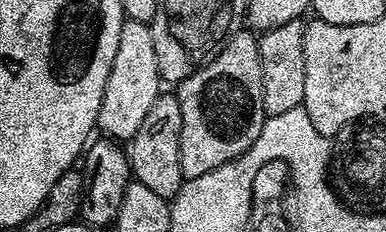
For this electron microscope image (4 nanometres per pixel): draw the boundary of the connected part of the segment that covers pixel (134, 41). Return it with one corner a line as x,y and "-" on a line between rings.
125,20
122,31
118,35
118,55
114,55
114,63
110,67
110,75
106,79
106,91
102,95
102,107
98,111
96,124
99,132
105,138
117,143
131,142
132,136
142,127
142,119
146,119
154,99
158,99
162,92
162,82
158,71
158,55
154,55
154,35
151,24
143,21

